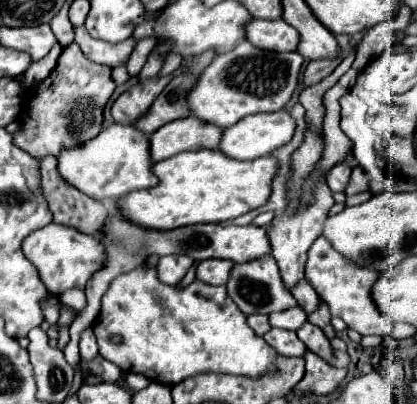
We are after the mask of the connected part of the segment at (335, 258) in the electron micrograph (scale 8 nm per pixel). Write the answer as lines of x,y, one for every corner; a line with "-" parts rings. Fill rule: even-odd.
323,235
315,239
315,243
307,253
305,277
311,281
313,289
317,289
321,301
329,305
333,317
341,317
349,329
355,329
361,335
383,335
394,338
392,332
397,323
391,323
391,319
377,309
371,297
371,287
379,279
379,275
383,273
377,273
373,269
361,269
359,265
353,265
353,261
341,257
341,253
337,253
329,245
329,241
325,241

